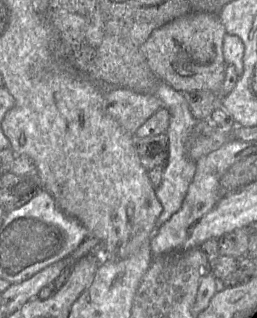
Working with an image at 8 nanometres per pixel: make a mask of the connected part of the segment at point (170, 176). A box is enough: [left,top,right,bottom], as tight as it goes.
[155,102,198,229]

